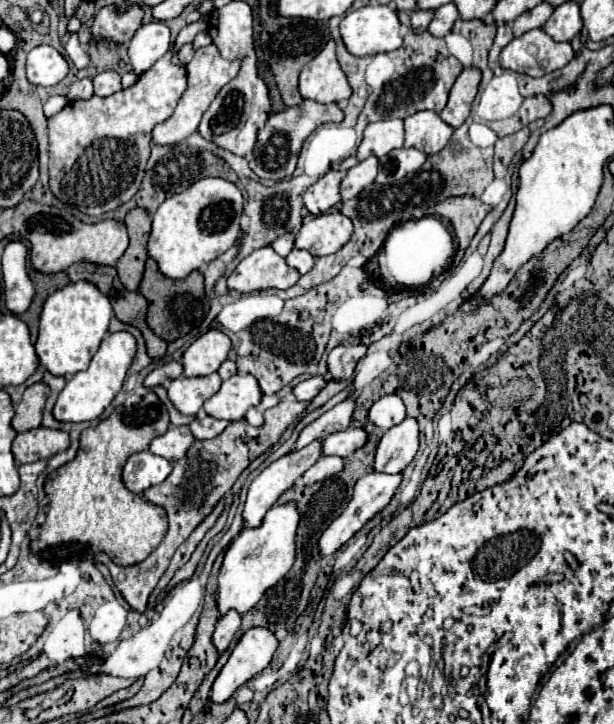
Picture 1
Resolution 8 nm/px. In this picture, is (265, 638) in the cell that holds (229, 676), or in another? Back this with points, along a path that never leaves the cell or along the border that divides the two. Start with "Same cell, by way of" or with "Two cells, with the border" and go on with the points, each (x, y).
Same cell, by way of (249, 660)

